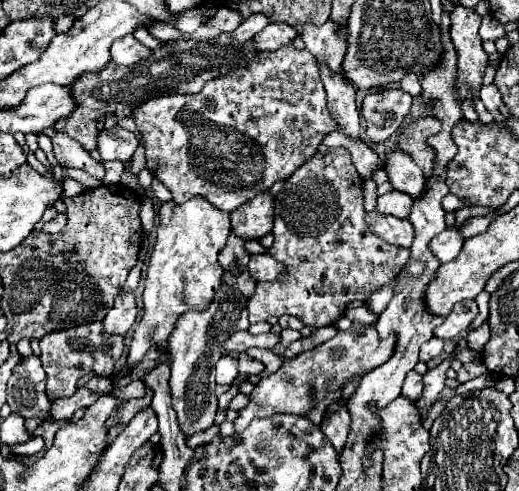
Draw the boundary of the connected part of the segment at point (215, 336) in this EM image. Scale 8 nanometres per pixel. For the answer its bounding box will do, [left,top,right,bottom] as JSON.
[166,285,248,435]

